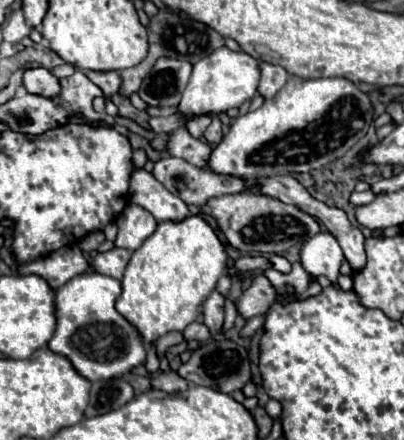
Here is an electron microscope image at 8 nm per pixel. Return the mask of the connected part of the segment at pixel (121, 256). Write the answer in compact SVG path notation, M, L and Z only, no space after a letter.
M113 248L109 252L97 252L89 258L89 266L93 268L93 272L99 274L107 274L115 280L123 278L123 272L127 268L131 260L131 250L125 248Z

